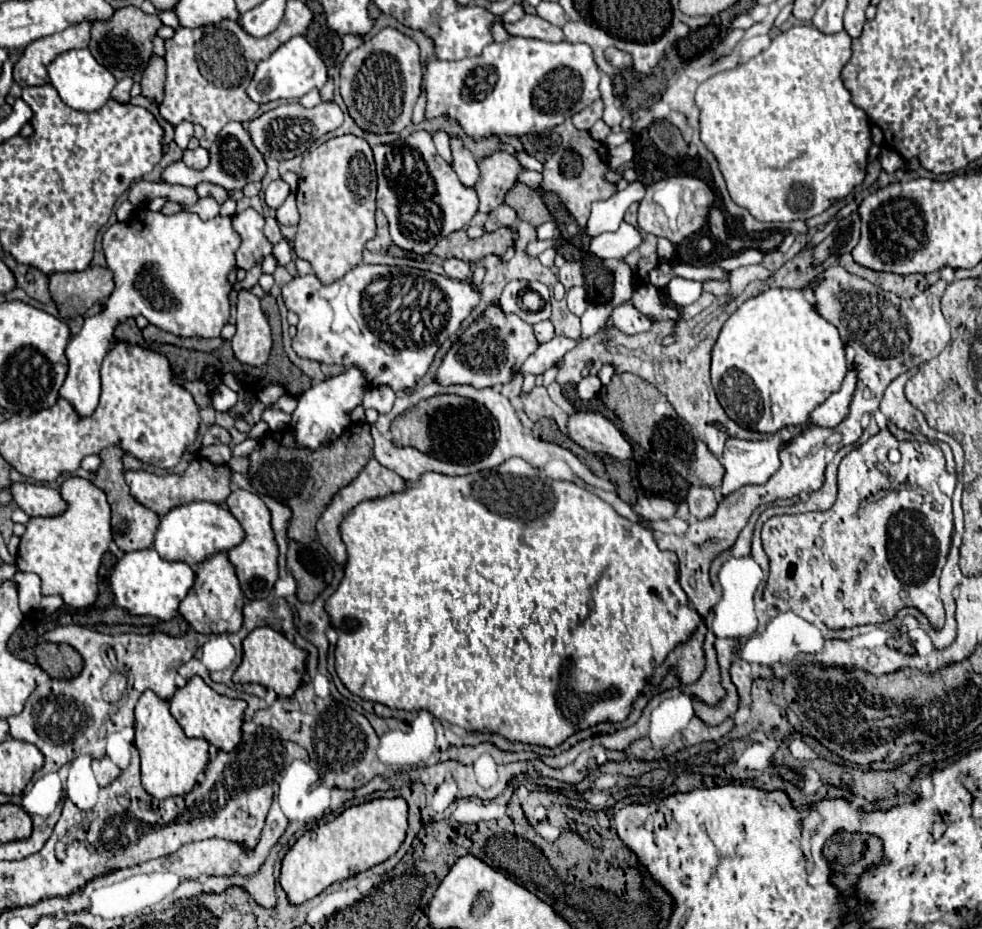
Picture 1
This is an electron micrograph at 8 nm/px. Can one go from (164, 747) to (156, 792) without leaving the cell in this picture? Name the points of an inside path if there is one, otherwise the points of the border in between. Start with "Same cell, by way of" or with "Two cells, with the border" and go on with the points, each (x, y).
Same cell, by way of (171, 780)

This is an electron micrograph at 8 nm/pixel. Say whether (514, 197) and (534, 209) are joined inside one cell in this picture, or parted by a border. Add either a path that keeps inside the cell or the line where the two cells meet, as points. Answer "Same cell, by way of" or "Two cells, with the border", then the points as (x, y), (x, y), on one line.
Same cell, by way of (524, 205)

